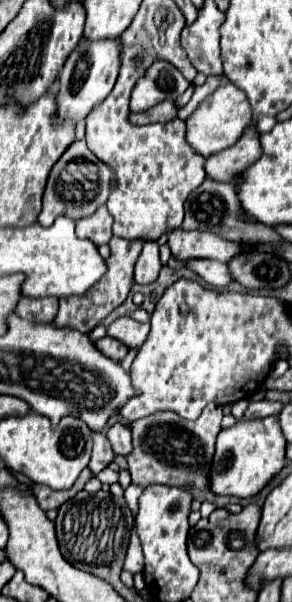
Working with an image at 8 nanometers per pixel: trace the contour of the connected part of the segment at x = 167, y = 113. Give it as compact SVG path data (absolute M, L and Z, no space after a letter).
M174 101L168 103L160 103L154 109L150 109L148 113L130 113L128 121L136 123L136 125L148 125L148 123L164 123L164 121L172 121L176 117L176 107Z

